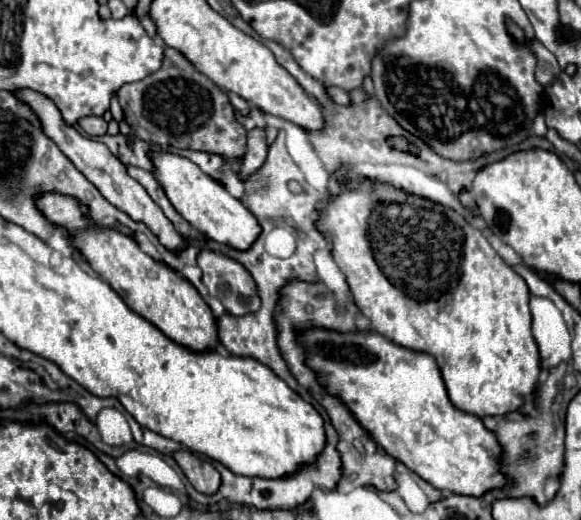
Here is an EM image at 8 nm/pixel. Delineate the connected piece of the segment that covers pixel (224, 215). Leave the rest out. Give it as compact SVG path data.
M161 150L151 154L151 162L155 168L153 174L165 190L169 202L197 232L237 250L247 250L257 240L261 232L257 218L237 198L233 198L217 180L201 172L201 168L193 164L189 158Z

